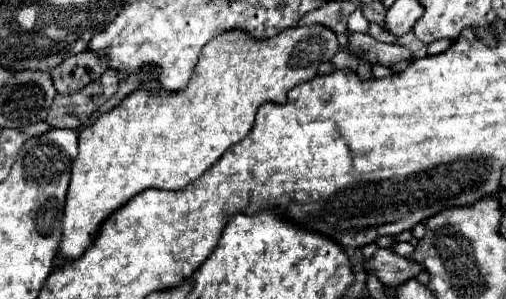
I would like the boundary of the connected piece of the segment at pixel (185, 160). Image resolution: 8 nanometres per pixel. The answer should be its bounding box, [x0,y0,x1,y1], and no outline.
[58,25,338,261]

